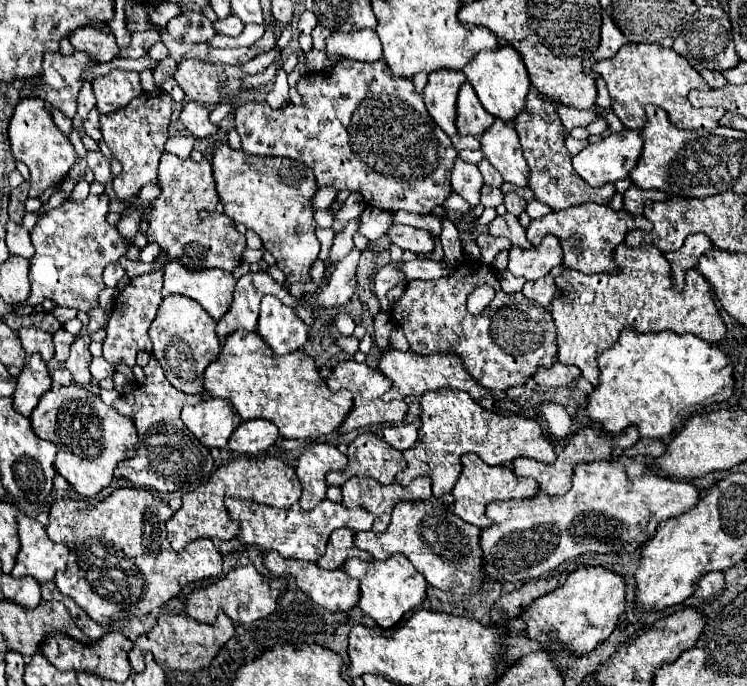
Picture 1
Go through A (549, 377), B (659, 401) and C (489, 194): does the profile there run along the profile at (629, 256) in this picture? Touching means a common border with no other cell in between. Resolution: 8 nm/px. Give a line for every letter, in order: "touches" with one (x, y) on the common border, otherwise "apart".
A: touches (569, 364)
B: touches (646, 332)
C: apart

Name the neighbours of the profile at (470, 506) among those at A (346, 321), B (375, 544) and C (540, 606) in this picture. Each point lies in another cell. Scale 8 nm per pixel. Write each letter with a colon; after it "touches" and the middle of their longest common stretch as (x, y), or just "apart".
A: apart
B: touches (462, 518)
C: apart

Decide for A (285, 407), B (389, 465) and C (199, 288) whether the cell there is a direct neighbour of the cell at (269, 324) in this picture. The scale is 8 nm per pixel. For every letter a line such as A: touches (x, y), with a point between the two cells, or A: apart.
A: touches (271, 347)
B: apart
C: apart

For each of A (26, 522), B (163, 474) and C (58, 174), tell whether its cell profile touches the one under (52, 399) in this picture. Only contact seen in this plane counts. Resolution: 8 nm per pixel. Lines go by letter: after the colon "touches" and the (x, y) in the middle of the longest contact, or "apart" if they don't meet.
A: apart
B: touches (136, 437)
C: apart

